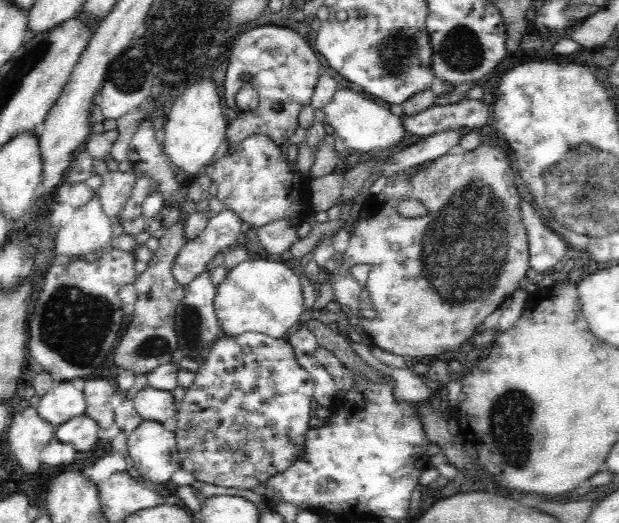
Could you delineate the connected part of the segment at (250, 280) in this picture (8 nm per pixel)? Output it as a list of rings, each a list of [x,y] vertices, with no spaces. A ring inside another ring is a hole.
[[[248,258],[227,270],[225,279],[216,286],[213,309],[227,338],[251,332],[281,339],[305,311],[299,277],[291,266],[269,258]]]

